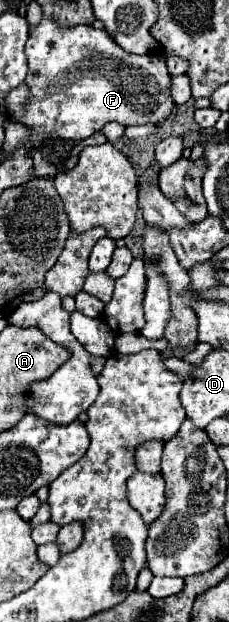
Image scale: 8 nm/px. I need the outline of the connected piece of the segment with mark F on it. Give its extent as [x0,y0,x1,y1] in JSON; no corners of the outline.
[20,18,174,150]

